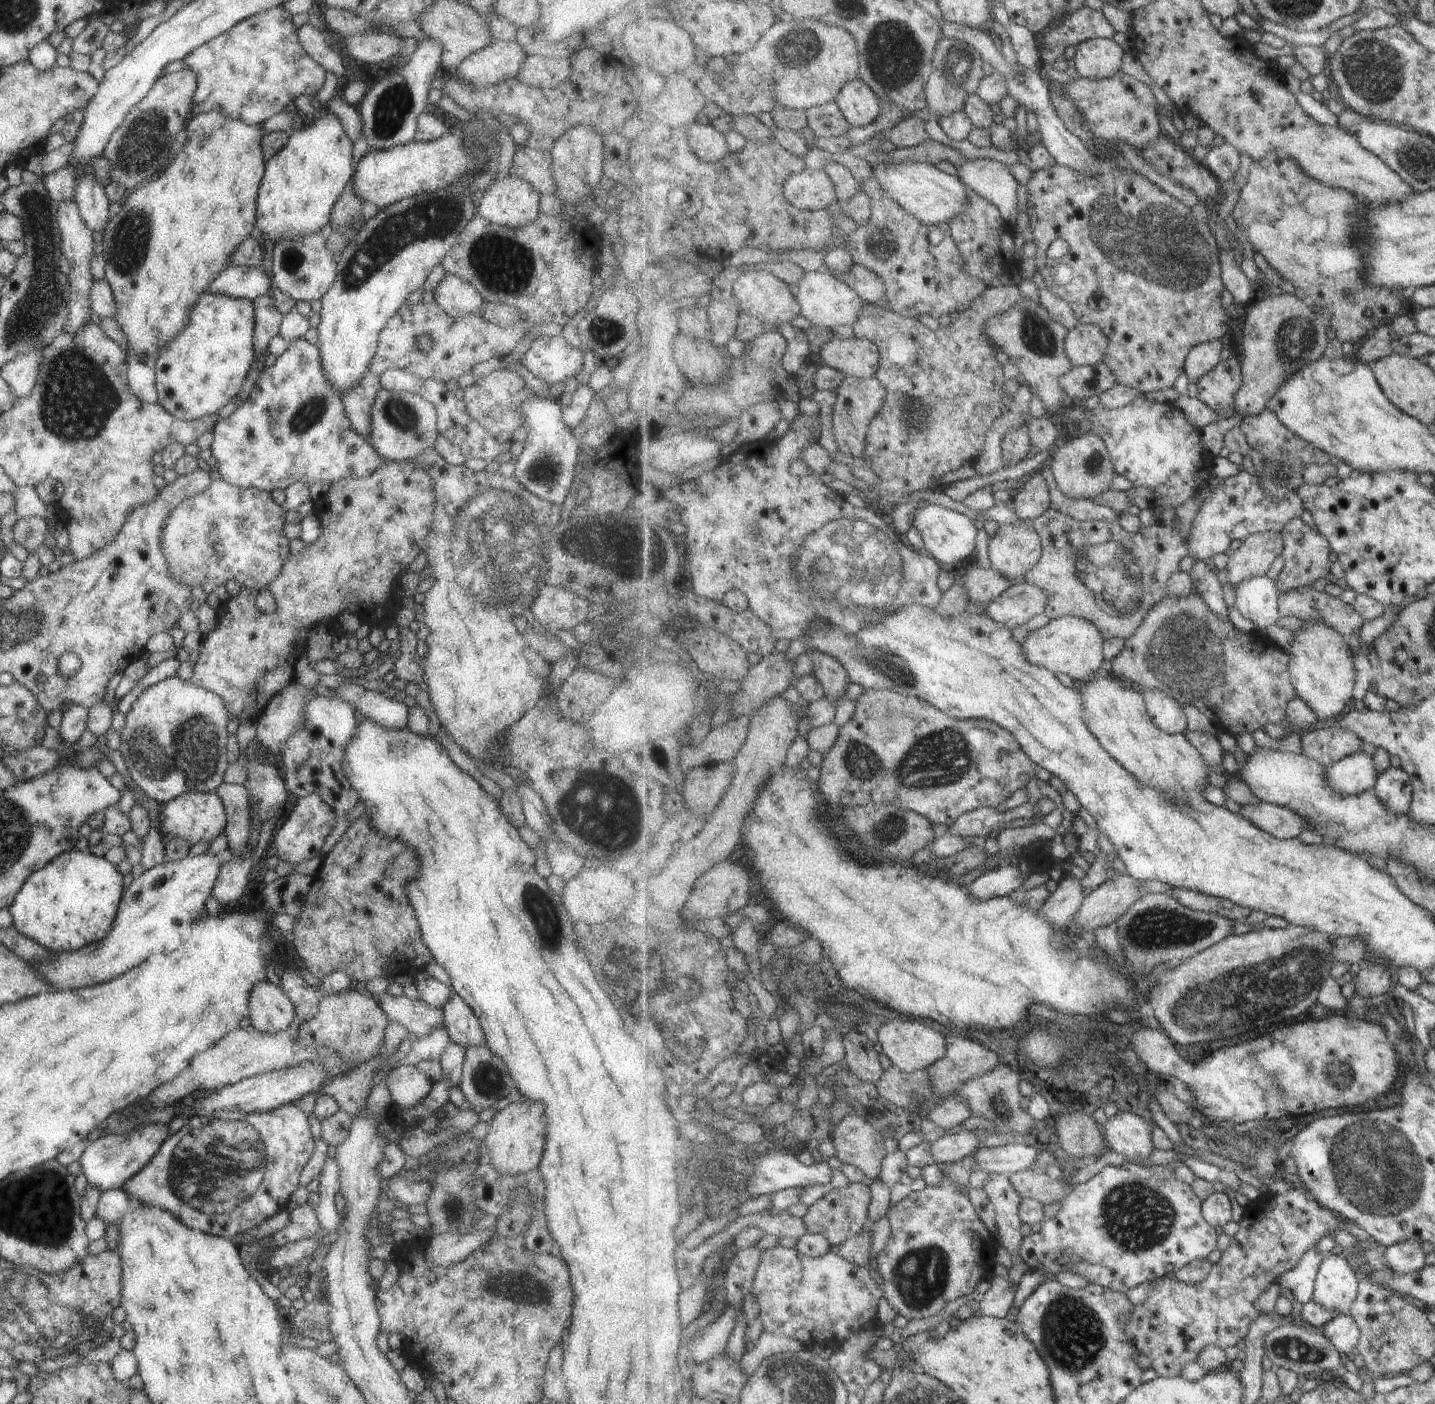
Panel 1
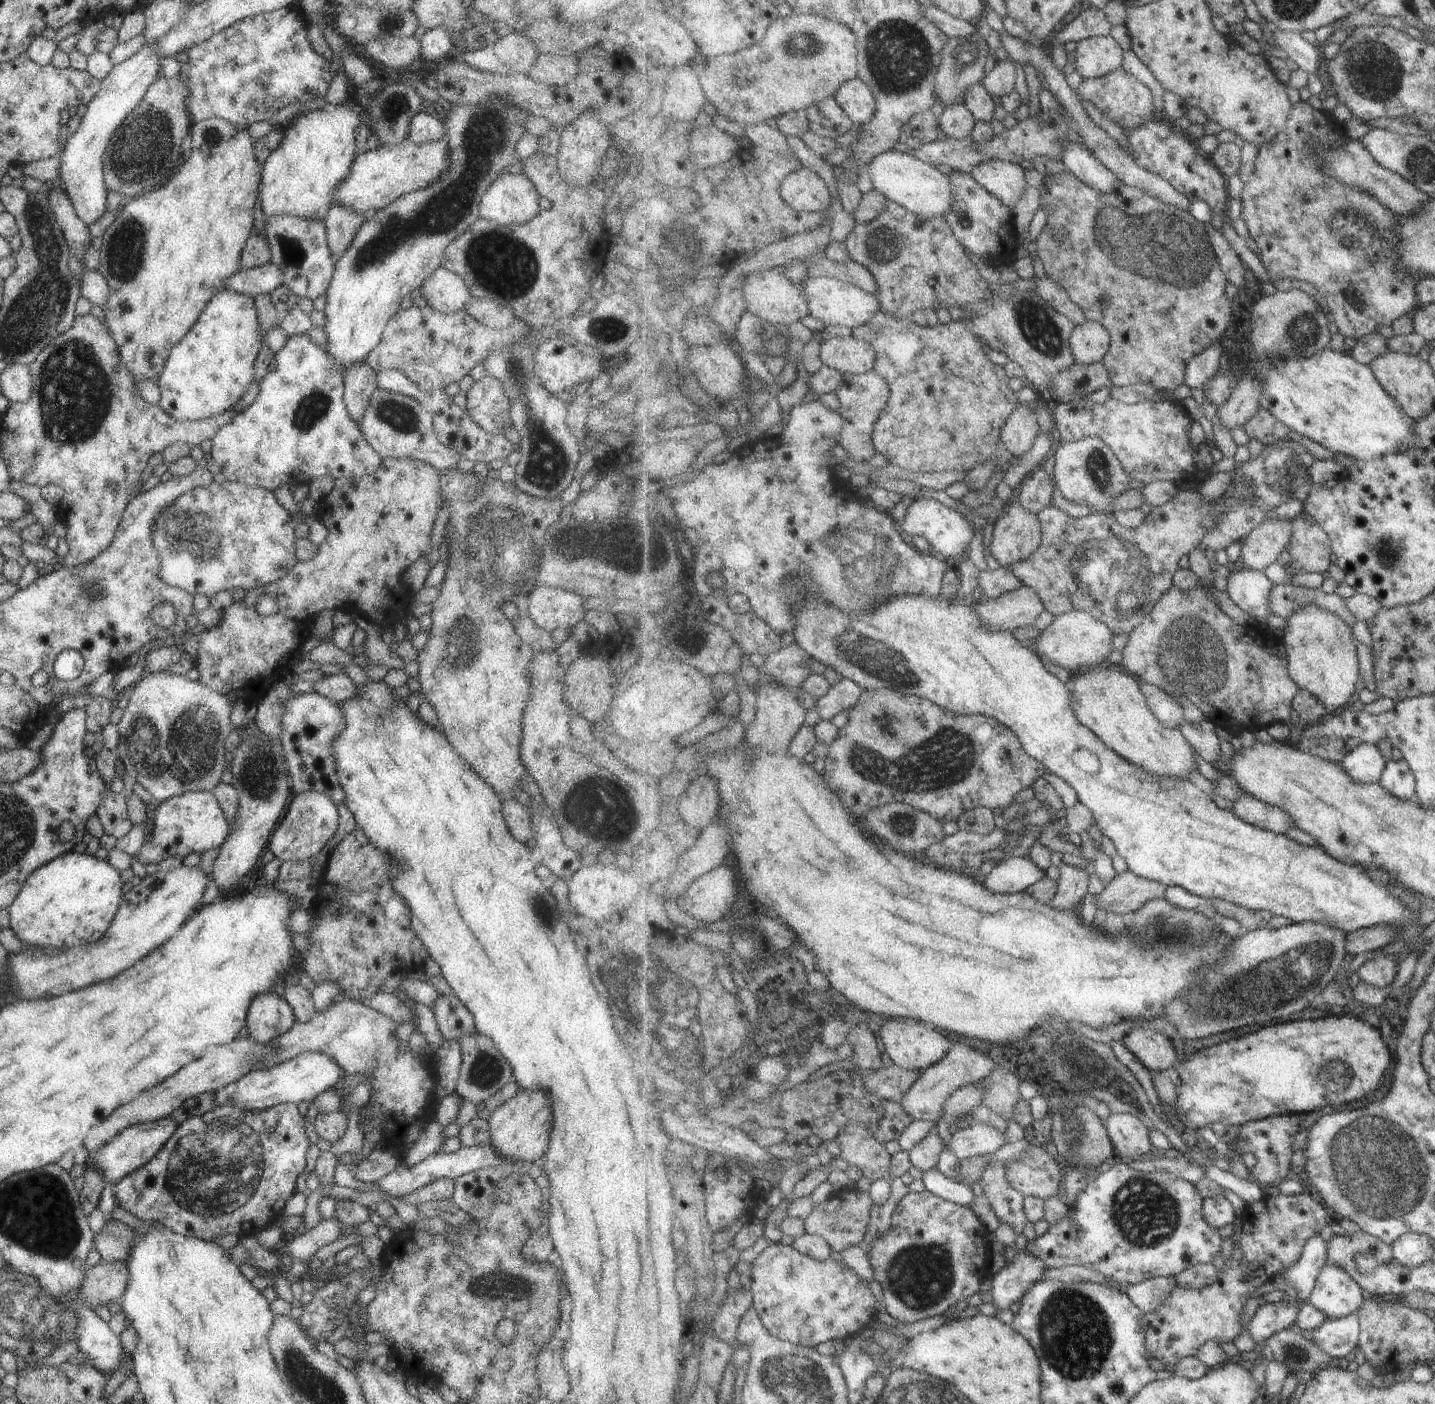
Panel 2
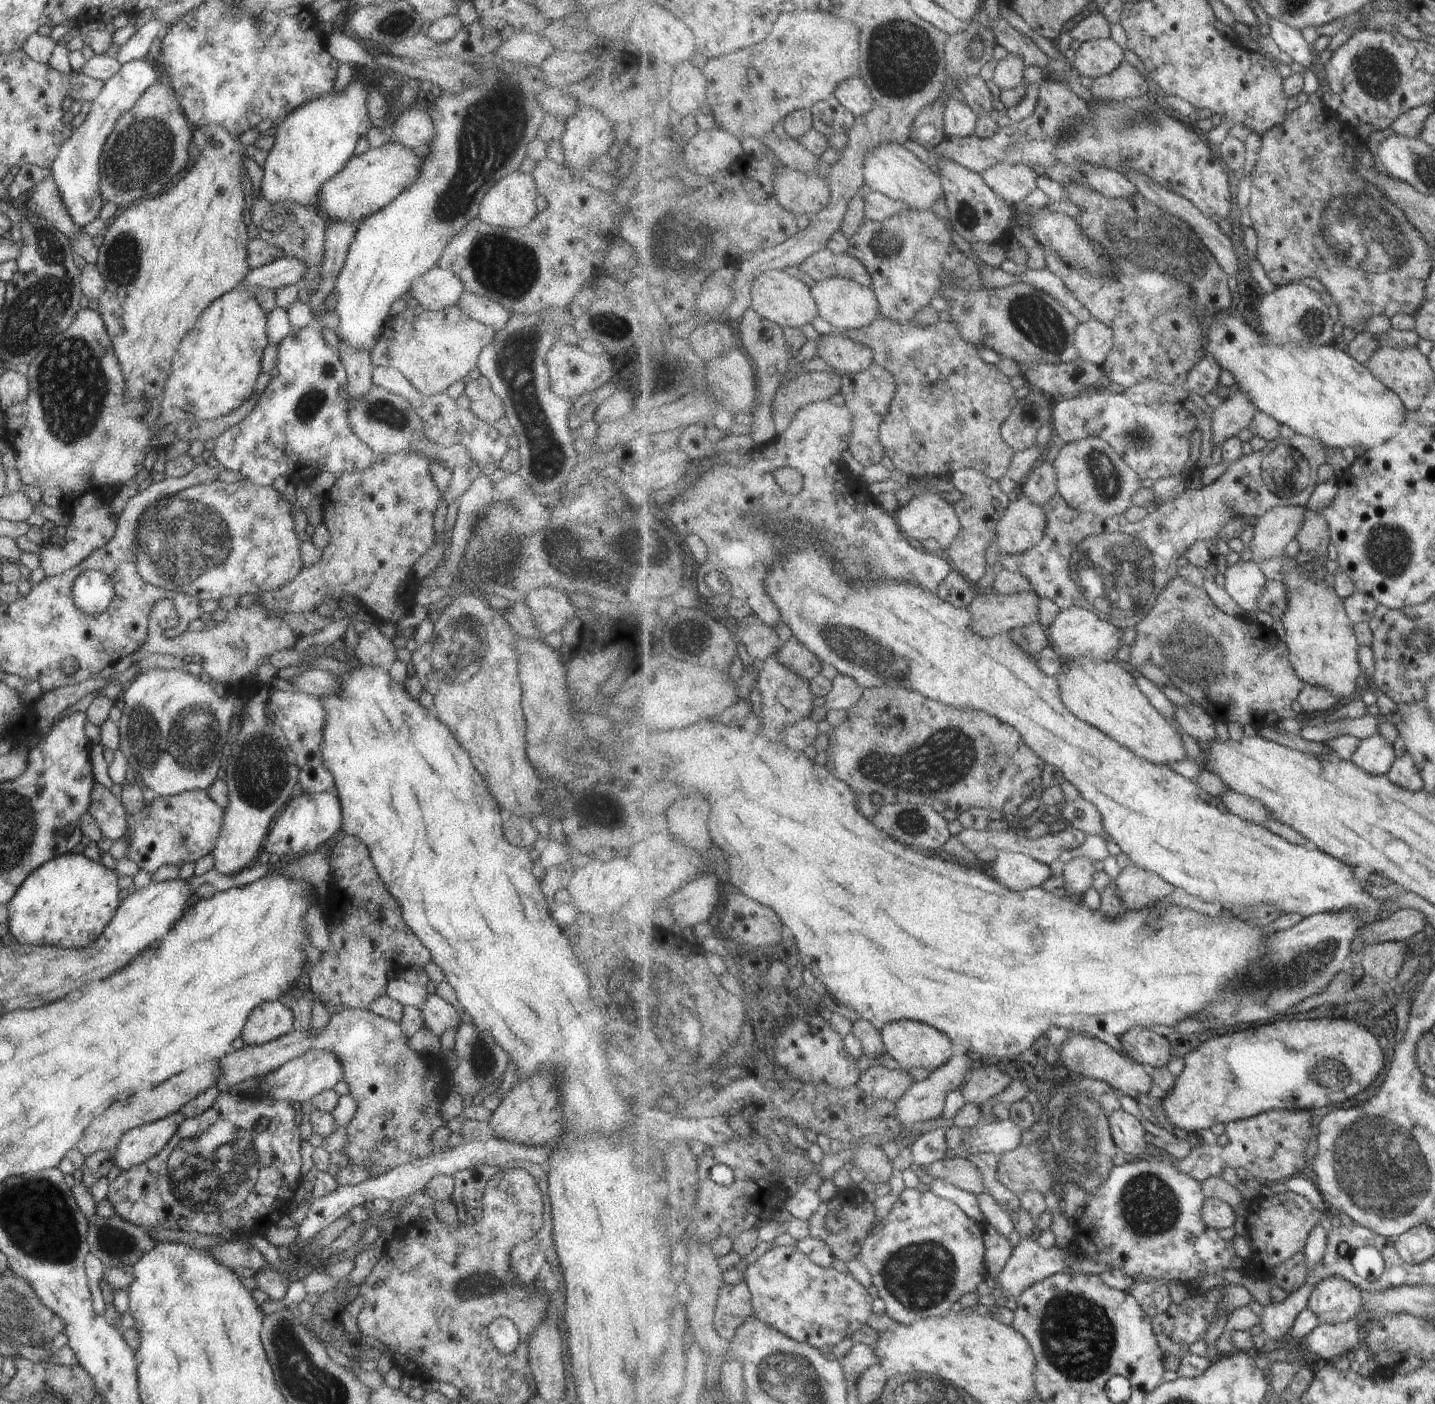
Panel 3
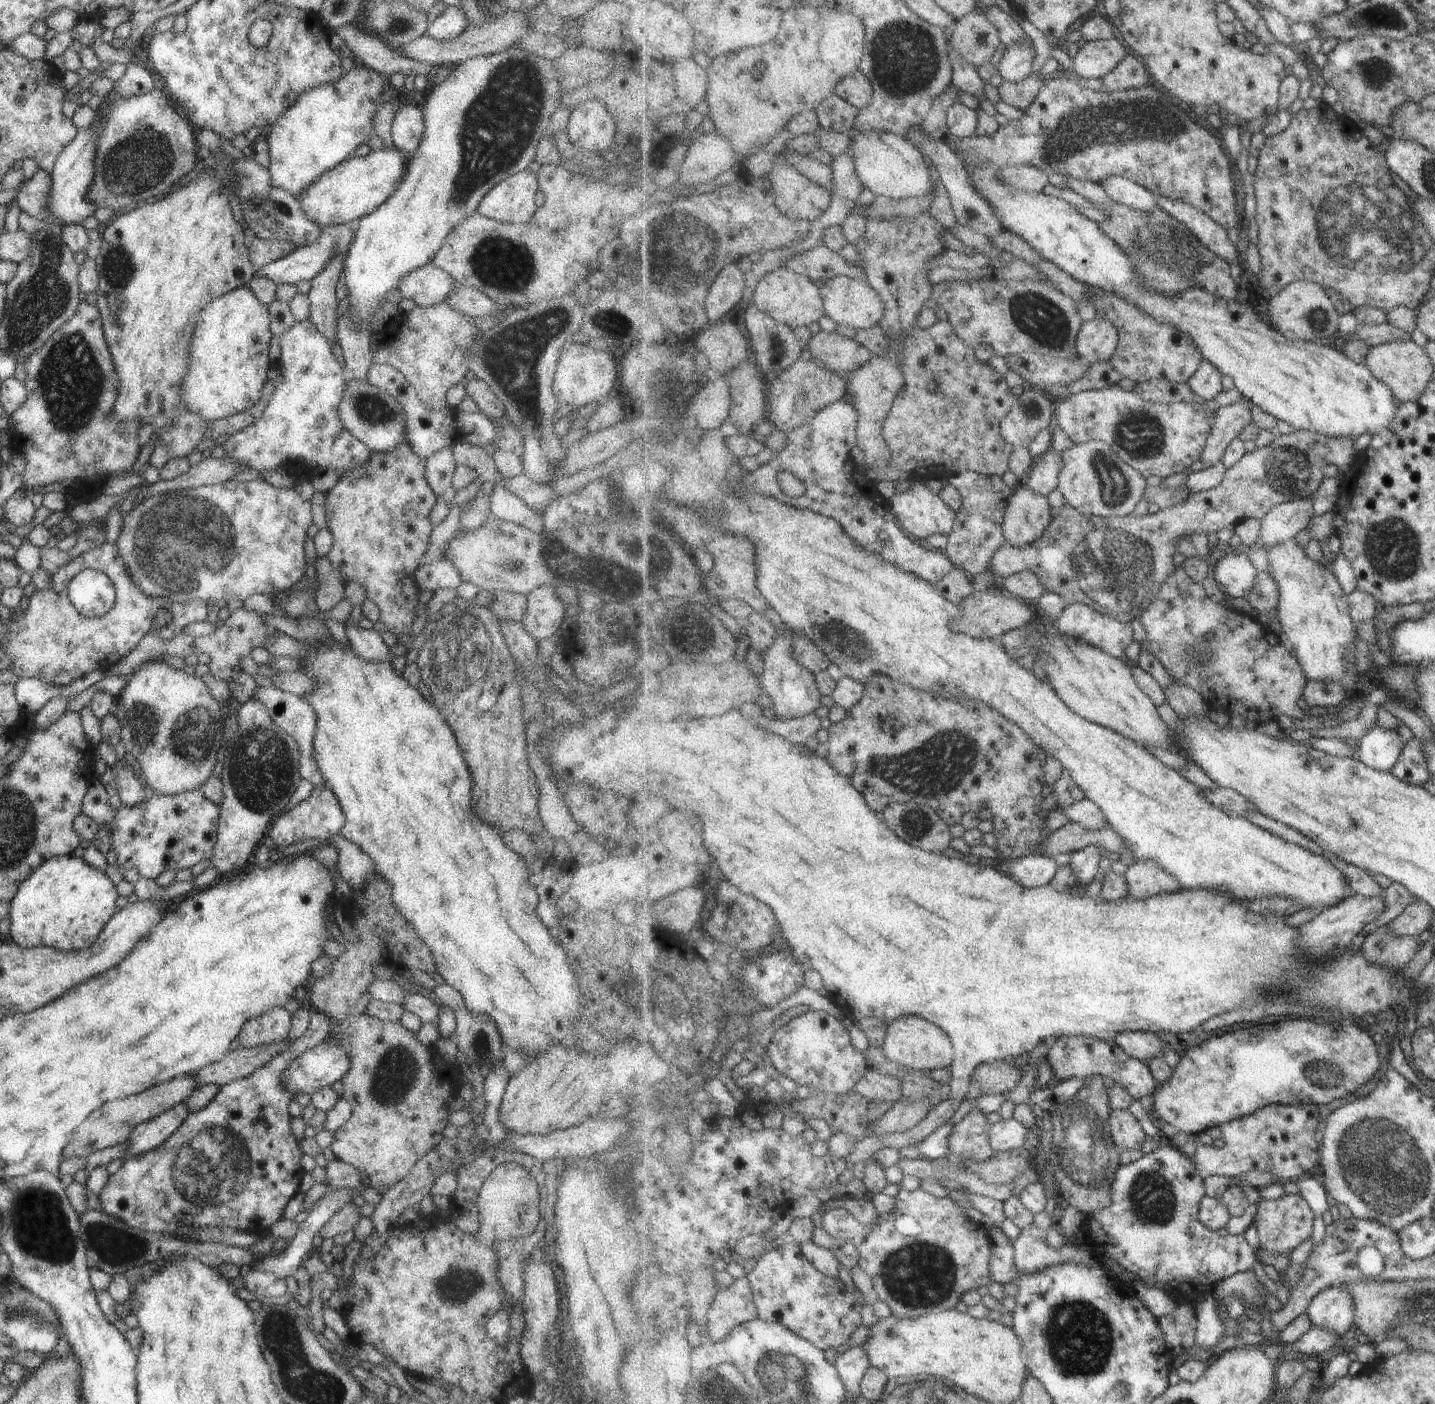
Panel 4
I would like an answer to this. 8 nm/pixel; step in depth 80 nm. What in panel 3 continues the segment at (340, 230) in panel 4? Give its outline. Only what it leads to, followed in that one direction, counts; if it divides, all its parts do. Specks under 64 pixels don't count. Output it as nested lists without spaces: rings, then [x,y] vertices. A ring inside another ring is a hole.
[[[281,257],[269,264],[251,269],[240,282],[247,286],[270,288],[276,291],[287,285],[299,284],[304,272],[306,272],[306,266],[302,260]]]

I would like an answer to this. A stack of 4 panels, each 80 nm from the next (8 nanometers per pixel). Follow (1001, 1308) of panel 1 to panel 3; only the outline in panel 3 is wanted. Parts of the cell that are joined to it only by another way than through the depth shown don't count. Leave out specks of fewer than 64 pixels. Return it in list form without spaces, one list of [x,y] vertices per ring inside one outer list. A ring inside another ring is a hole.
[[[1036,1235],[1030,1238],[1023,1238],[1019,1245],[1015,1248],[1015,1252],[1013,1253],[1012,1259],[1008,1262],[1008,1266],[1006,1266],[1006,1270],[1004,1270],[1004,1274],[1000,1276],[1000,1280],[998,1280],[998,1296],[1006,1296],[1010,1298],[1022,1296],[1030,1286],[1034,1286],[1034,1284],[1038,1284],[1038,1282],[1044,1282],[1044,1280],[1048,1280],[1048,1278],[1052,1278],[1058,1273],[1062,1273],[1062,1270],[1068,1270],[1068,1268],[1072,1268],[1075,1272],[1085,1273],[1085,1274],[1104,1274],[1104,1272],[1110,1271],[1110,1266],[1106,1266],[1106,1264],[1100,1264],[1100,1262],[1096,1262],[1096,1260],[1088,1260],[1088,1258],[1068,1258],[1064,1252],[1060,1252],[1060,1250],[1051,1249],[1046,1250],[1040,1242],[1036,1239]]]

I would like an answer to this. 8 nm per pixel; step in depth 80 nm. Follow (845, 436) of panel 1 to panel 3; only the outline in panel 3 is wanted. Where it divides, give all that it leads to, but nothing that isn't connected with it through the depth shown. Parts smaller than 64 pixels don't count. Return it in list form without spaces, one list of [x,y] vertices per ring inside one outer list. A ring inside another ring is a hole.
[[[877,364],[865,372],[844,375],[841,393],[847,406],[854,414],[850,452],[864,467],[881,465],[884,458],[888,456],[886,448],[880,442],[880,428],[884,424],[884,420],[887,419],[888,414],[890,414],[892,404],[895,403],[897,387],[898,384],[896,384],[894,374]]]

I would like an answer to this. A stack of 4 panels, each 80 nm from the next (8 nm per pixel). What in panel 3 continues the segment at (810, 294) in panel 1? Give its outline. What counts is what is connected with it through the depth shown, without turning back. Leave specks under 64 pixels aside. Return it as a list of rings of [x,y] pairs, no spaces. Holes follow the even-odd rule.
[[[834,277],[813,286],[820,316],[833,325],[836,332],[844,329],[864,329],[876,323],[881,316],[879,298],[873,288],[860,284],[857,280],[846,277]]]

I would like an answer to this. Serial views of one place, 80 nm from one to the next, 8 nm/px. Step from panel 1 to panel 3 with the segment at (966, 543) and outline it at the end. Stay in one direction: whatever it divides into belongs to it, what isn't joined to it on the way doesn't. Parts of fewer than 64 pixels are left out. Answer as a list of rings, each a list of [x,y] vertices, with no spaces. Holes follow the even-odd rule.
[[[921,493],[896,511],[901,528],[918,541],[936,540],[945,554],[959,542],[964,526],[959,513],[949,501],[934,493]]]

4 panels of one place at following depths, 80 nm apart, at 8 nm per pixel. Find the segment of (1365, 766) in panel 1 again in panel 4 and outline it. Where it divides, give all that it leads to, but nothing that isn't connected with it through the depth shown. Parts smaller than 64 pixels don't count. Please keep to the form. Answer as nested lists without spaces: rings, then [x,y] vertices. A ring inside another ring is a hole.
[[[1377,724],[1361,738],[1356,759],[1370,768],[1390,772],[1398,765],[1406,746],[1398,730],[1388,730]]]

